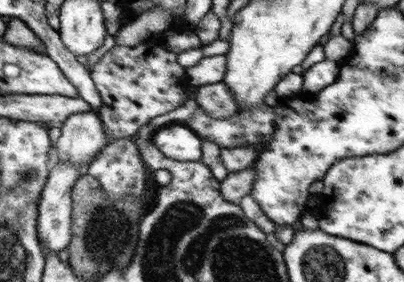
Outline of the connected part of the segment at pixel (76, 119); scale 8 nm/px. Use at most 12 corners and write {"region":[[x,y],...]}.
{"region":[[99,113],[72,114],[59,127],[60,162],[84,168],[110,143]]}

